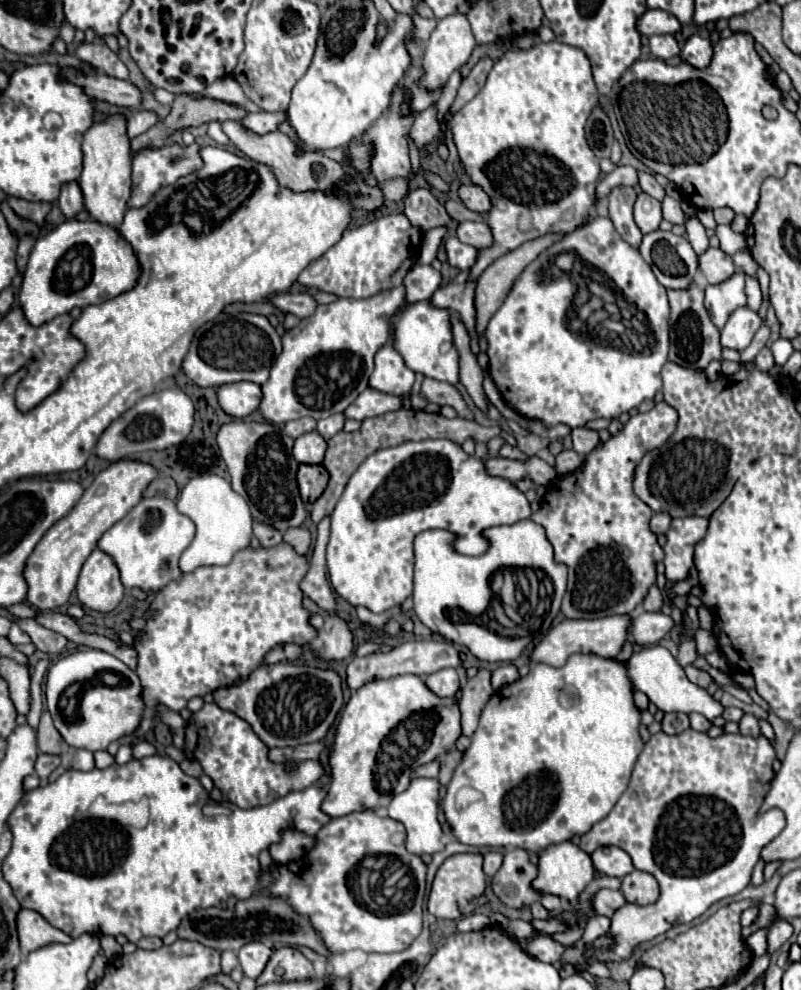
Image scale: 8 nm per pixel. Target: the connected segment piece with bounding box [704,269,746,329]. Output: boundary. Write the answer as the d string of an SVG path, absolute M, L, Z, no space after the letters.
M736 271L730 279L718 283L718 285L708 285L706 287L706 309L712 317L712 323L722 329L728 317L738 309L746 305L746 273Z

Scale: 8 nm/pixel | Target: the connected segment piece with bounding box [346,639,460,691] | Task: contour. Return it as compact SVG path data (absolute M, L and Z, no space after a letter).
M434 639L408 641L394 647L388 653L370 653L366 657L354 655L346 669L346 685L350 691L358 691L358 687L362 687L362 683L370 683L370 679L390 679L394 675L406 675L406 673L424 677L444 667L458 667L458 665L460 665L460 655L450 641L434 641Z

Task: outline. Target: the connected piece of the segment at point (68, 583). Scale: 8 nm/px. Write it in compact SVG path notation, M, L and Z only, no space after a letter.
M118 461L110 465L108 469L100 471L92 485L84 491L82 499L74 505L74 509L62 517L46 535L40 539L40 543L34 547L30 559L24 567L24 579L28 585L26 601L36 607L38 611L52 611L56 607L62 607L72 589L76 587L78 573L88 559L88 555L96 549L96 541L104 531L108 531L116 521L120 521L144 495L146 487L158 477L158 469L144 461Z

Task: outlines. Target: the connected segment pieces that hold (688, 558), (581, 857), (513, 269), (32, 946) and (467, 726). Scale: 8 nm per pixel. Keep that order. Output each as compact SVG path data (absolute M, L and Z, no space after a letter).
M682 517L672 519L670 531L666 533L664 545L664 575L668 581L682 581L692 569L694 545L704 537L708 519L704 517Z
M572 841L554 843L540 853L540 857L538 857L538 877L534 879L532 887L540 895L558 895L560 899L574 903L578 899L578 895L586 889L586 885L594 879L594 873L596 873L596 869L592 865L590 855L584 853L578 845L574 845Z
M544 235L544 237L538 237L534 241L528 241L524 245L520 245L518 249L514 251L508 251L506 255L502 255L500 259L496 259L478 279L476 279L476 291L474 291L474 309L476 309L476 337L482 339L484 331L486 331L486 325L490 321L490 317L496 313L496 309L502 305L504 297L508 295L512 283L516 281L516 277L524 271L524 267L528 263L532 263L546 247L550 247L552 243L560 241L562 235Z
M22 909L18 913L18 937L20 937L22 955L28 955L50 943L70 943L72 941L70 935L52 927L40 913L30 911L30 909Z
M480 669L476 677L468 679L468 685L462 689L462 699L460 699L462 735L472 737L472 733L478 727L480 713L492 693L494 693L494 689L490 685L490 673L486 669Z

